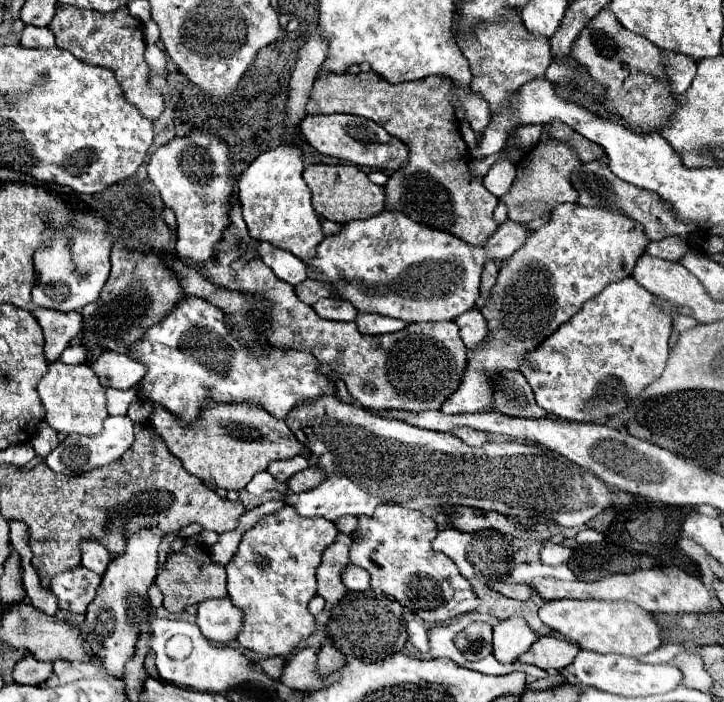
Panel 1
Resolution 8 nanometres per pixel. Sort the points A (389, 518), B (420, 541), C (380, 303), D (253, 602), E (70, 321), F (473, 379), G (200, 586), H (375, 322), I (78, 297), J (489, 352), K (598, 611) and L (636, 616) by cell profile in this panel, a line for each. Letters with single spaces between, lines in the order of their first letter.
A B
C
D
E
F J
G
H
I
K L

